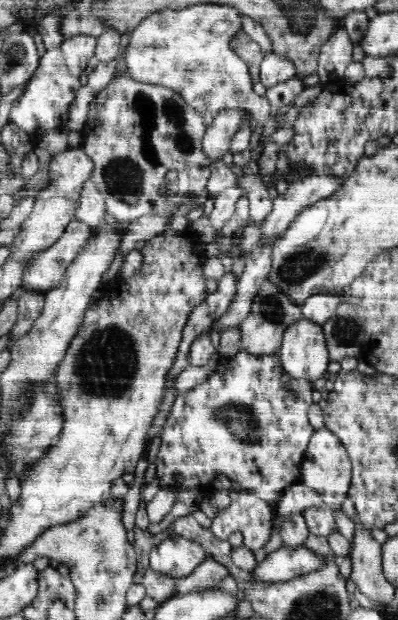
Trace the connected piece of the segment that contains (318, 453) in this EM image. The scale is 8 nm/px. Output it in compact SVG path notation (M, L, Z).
M325 426L316 429L309 440L301 463L300 482L312 488L331 510L341 510L343 500L348 497L352 480L352 462L345 445L335 433Z

